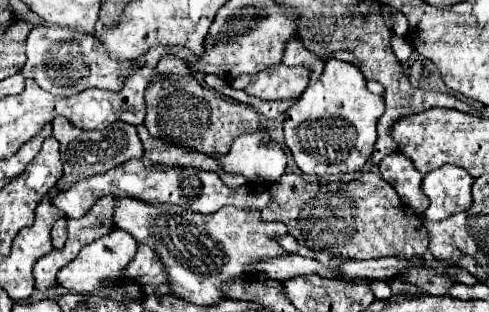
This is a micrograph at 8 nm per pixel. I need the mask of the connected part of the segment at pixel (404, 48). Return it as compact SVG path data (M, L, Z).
M393 35L393 39L391 39L391 49L393 49L393 53L395 53L395 57L397 57L399 63L403 63L403 61L411 55L411 43L409 43L407 37L397 37L397 35Z

